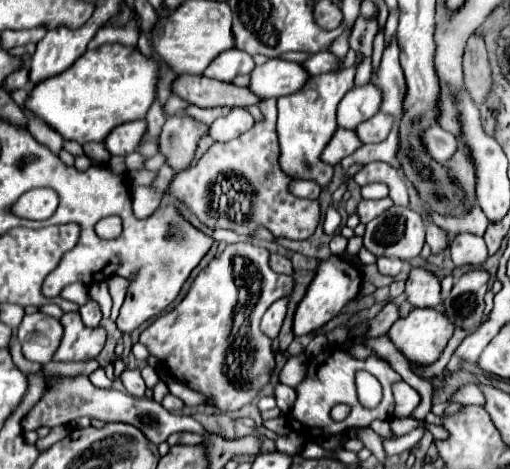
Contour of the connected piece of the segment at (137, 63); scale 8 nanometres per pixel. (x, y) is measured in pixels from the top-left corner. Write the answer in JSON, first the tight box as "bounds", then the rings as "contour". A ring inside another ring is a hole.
{"bounds":[26,42,160,144],"contour":[[[118,42],[102,44],[82,54],[68,72],[40,82],[36,90],[30,92],[26,106],[56,128],[64,140],[76,140],[78,144],[100,142],[116,126],[146,118],[158,94],[158,72],[160,64],[144,56],[138,46],[124,46]]]}

